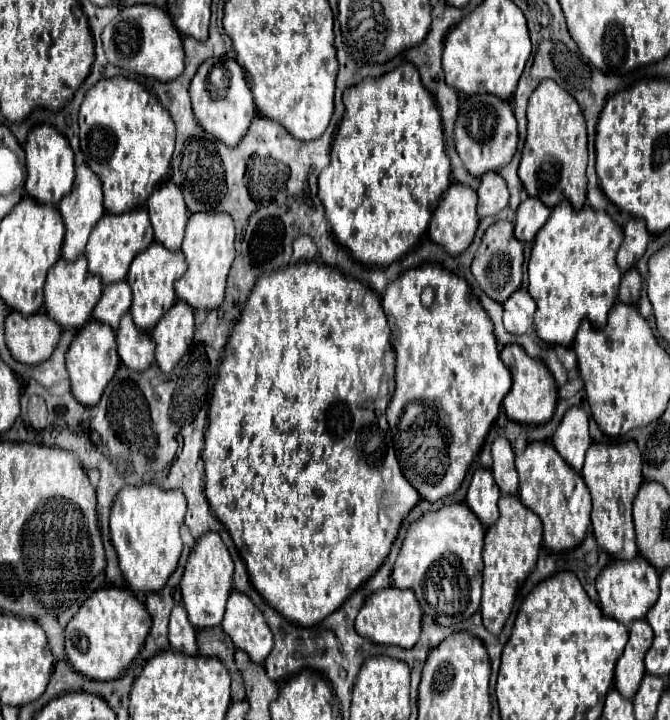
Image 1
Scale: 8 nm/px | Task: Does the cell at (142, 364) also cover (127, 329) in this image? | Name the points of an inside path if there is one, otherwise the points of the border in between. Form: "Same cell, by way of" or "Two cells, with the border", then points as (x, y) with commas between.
Same cell, by way of (139, 365), (133, 355), (131, 342)

